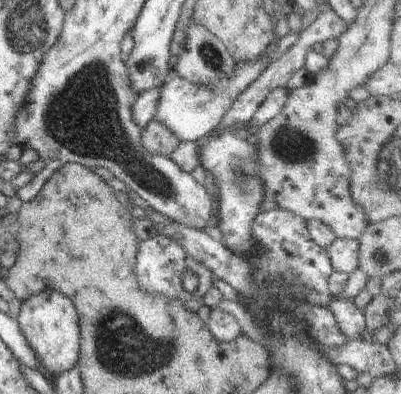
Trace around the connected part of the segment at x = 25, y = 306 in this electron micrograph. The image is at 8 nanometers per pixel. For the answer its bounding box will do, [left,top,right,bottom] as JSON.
[16,288,81,378]

